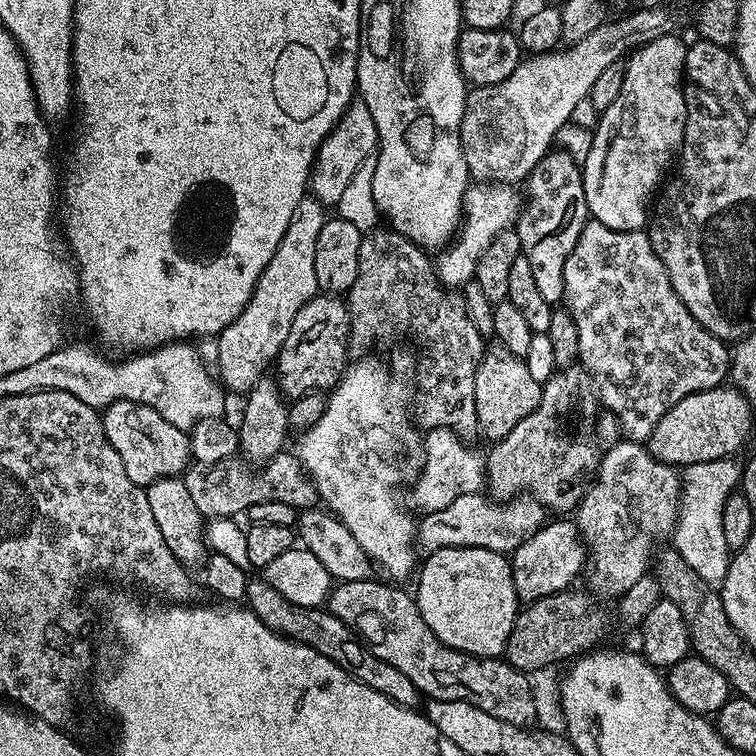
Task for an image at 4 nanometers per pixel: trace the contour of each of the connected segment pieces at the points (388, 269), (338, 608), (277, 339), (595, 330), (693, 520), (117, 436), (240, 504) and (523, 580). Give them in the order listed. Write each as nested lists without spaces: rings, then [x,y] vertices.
[[[377,226],[361,235],[358,246],[358,278],[346,294],[348,313],[352,319],[350,348],[353,353],[364,354],[369,351],[375,336],[388,332],[391,328],[409,328],[428,339],[428,349],[418,360],[418,391],[414,396],[414,416],[421,429],[451,428],[461,434],[476,432],[476,406],[474,404],[474,378],[484,356],[485,340],[480,338],[474,321],[468,317],[468,308],[456,290],[441,285],[433,263],[428,260],[429,253],[410,242],[400,232],[390,226]]]
[[[365,578],[362,580],[346,580],[337,583],[333,587],[332,594],[328,598],[327,609],[333,612],[342,622],[346,622],[346,626],[350,626],[352,631],[372,649],[374,654],[378,654],[378,658],[382,658],[382,662],[390,662],[390,666],[395,666],[398,670],[402,670],[402,674],[406,674],[406,678],[410,678],[410,682],[414,682],[416,689],[420,691],[425,697],[433,700],[461,700],[462,702],[470,702],[470,706],[478,706],[478,710],[486,710],[494,718],[498,718],[502,722],[510,722],[519,728],[529,727],[533,722],[532,719],[536,716],[536,692],[532,689],[529,673],[519,672],[513,664],[509,664],[503,658],[489,658],[486,656],[471,656],[465,652],[454,650],[450,646],[446,646],[443,642],[436,637],[434,630],[430,630],[430,626],[426,626],[426,622],[422,622],[422,614],[416,605],[415,595],[411,591],[403,592],[403,587],[397,586],[392,582],[385,582],[383,579],[372,580],[373,578]]]
[[[306,194],[301,198],[294,218],[290,218],[290,226],[286,226],[286,234],[282,234],[282,242],[278,242],[278,250],[274,250],[274,258],[270,258],[266,270],[262,270],[258,278],[250,302],[246,302],[242,314],[215,337],[218,354],[214,364],[220,368],[219,379],[229,393],[246,394],[256,385],[265,373],[266,364],[271,365],[282,350],[298,310],[317,296],[314,250],[318,250],[318,233],[326,219],[324,212],[325,205],[315,196]]]
[[[589,219],[574,250],[570,250],[570,258],[566,258],[563,303],[578,328],[578,360],[596,389],[599,403],[616,415],[625,437],[633,442],[647,442],[658,426],[658,418],[682,398],[719,388],[729,379],[729,345],[710,334],[686,310],[682,298],[670,286],[662,258],[654,254],[647,231],[610,230],[610,226]]]
[[[735,459],[698,462],[683,469],[680,490],[680,513],[676,519],[674,546],[690,566],[694,566],[698,578],[710,585],[719,586],[726,578],[730,553],[726,538],[722,535],[722,510],[726,507],[726,498],[740,487],[739,463]]]
[[[114,401],[103,410],[102,419],[106,438],[110,446],[118,450],[118,458],[122,458],[122,466],[126,466],[126,475],[129,476],[130,482],[147,486],[158,478],[180,476],[189,467],[192,460],[189,433],[171,422],[166,422],[166,419],[150,406],[132,401]]]
[[[285,450],[279,452],[278,455],[270,461],[270,469],[272,472],[264,472],[261,476],[251,476],[248,473],[249,465],[243,459],[236,456],[227,456],[224,460],[219,460],[213,464],[193,463],[191,467],[183,473],[182,478],[186,482],[186,491],[190,493],[193,502],[197,504],[200,513],[206,517],[239,517],[241,514],[247,513],[250,506],[254,506],[258,502],[266,502],[267,500],[277,500],[278,502],[286,502],[286,506],[297,510],[308,510],[313,507],[312,503],[317,503],[316,487],[312,484],[312,477],[304,471],[304,467],[300,465],[300,459],[291,451]]]
[[[568,518],[549,519],[522,546],[511,553],[512,577],[516,599],[520,602],[541,600],[550,594],[567,592],[573,587],[576,575],[586,564],[586,545],[580,529]]]

